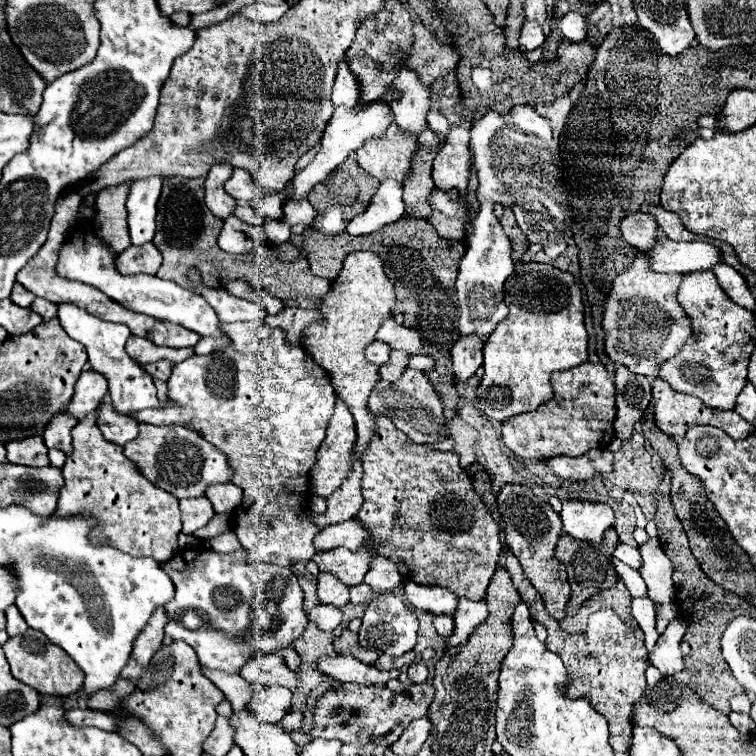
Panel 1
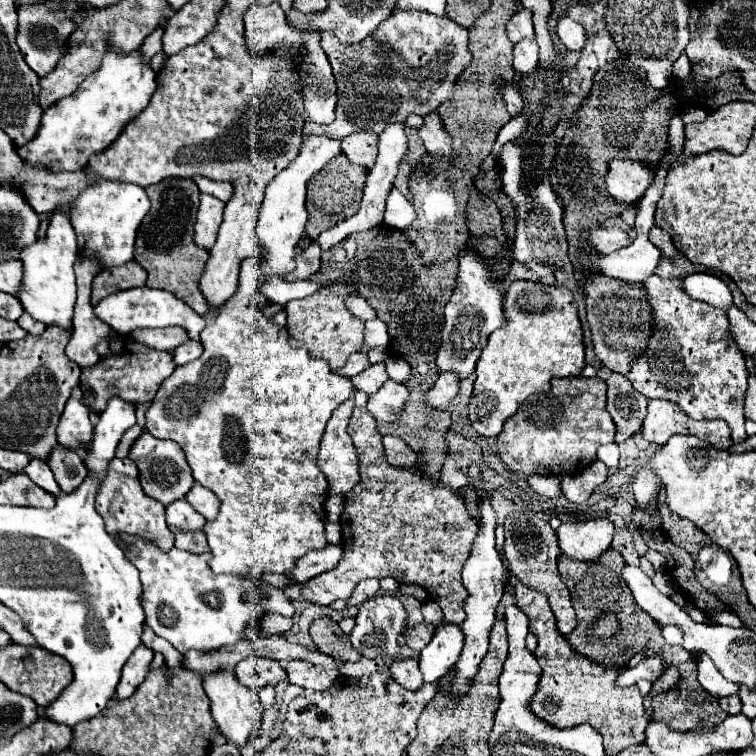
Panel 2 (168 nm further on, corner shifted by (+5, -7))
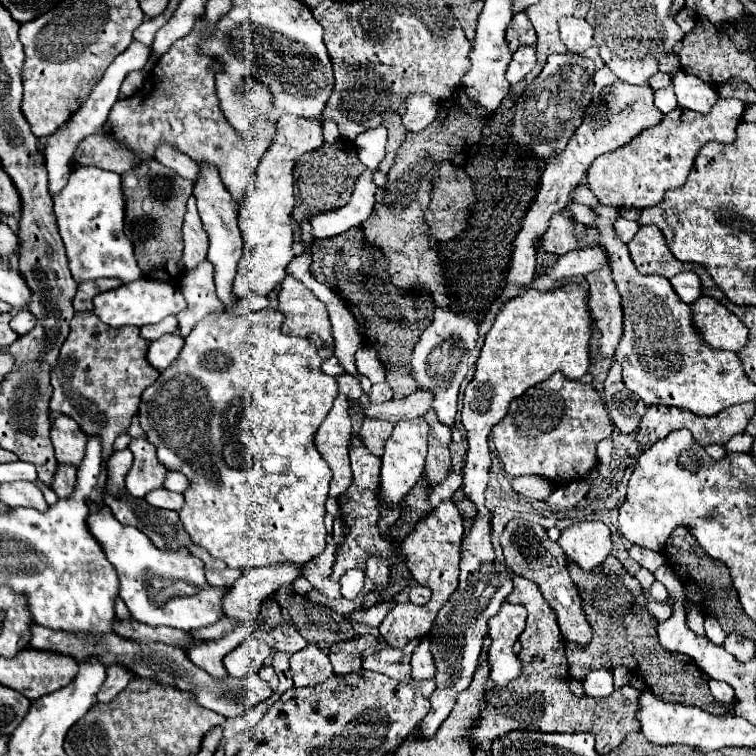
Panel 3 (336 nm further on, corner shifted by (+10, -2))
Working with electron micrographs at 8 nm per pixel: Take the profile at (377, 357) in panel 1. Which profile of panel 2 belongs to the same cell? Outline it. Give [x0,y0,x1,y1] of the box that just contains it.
[339,352,369,378]

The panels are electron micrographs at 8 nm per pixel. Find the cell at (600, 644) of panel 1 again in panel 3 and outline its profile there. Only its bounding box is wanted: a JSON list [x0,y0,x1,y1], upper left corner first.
[470,575,638,753]

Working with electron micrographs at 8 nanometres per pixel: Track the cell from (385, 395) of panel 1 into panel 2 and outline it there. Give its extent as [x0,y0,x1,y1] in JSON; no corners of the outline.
[367,380,409,422]

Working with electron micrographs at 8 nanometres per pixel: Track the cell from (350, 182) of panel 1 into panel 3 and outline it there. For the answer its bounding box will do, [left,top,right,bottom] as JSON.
[292,141,366,223]

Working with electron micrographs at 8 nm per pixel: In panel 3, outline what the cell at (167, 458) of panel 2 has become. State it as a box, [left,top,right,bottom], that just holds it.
[126,439,170,497]

